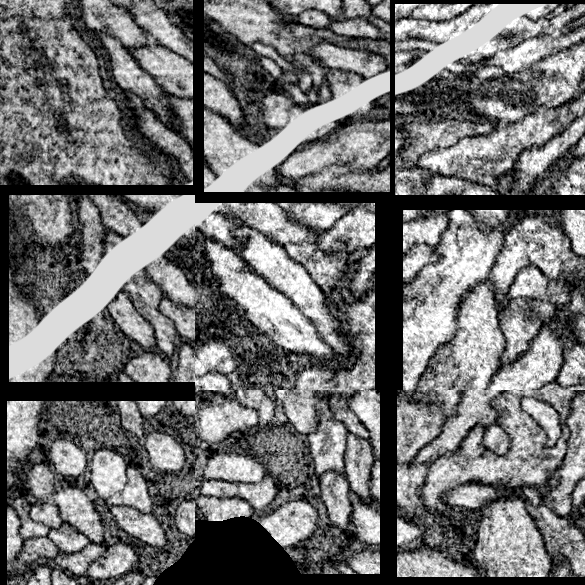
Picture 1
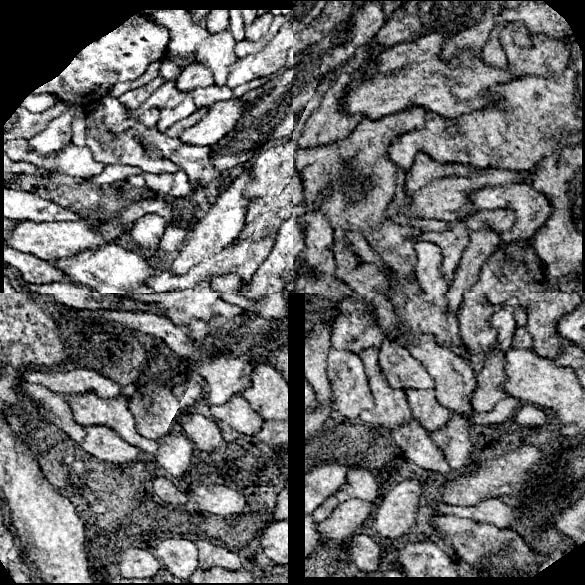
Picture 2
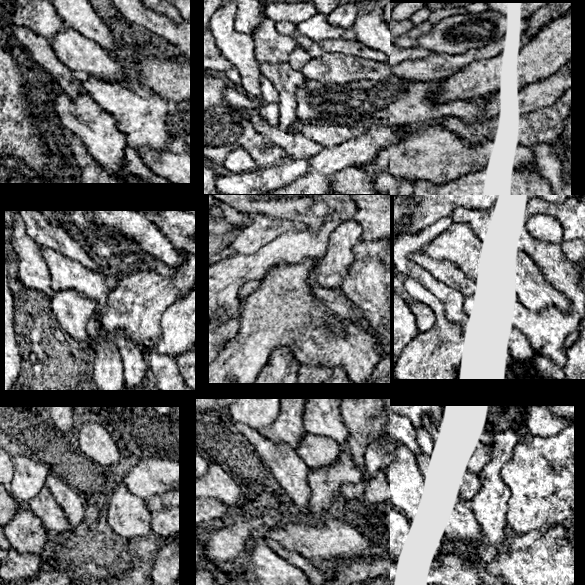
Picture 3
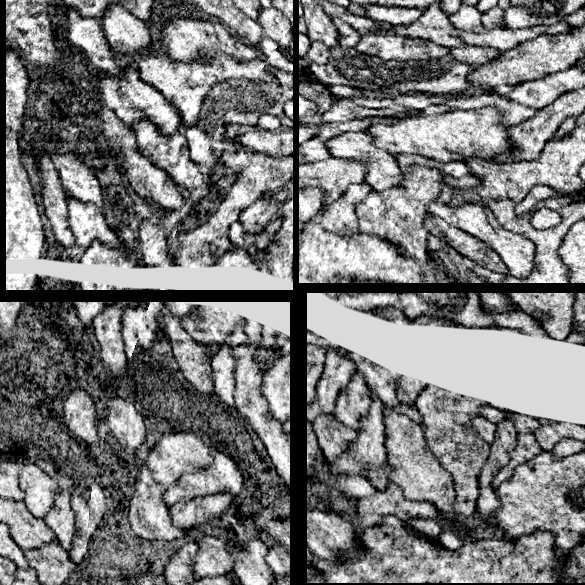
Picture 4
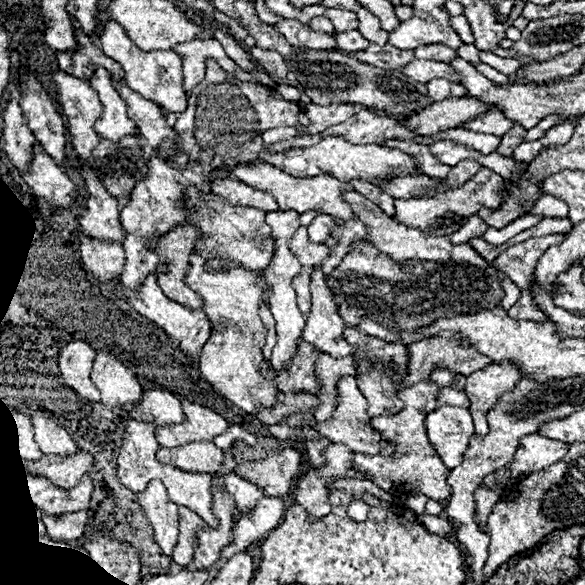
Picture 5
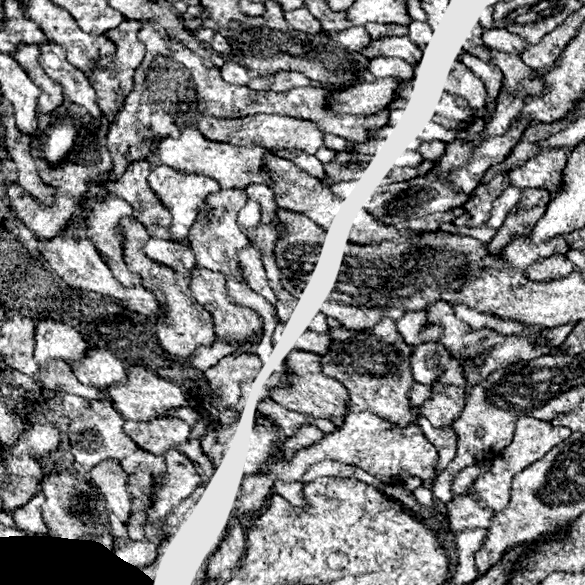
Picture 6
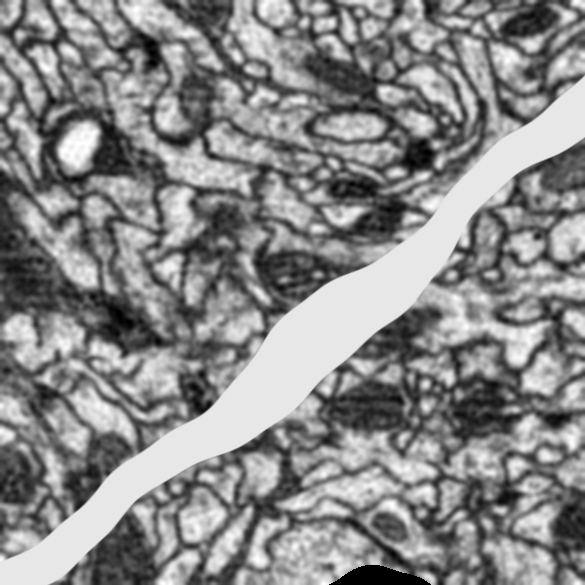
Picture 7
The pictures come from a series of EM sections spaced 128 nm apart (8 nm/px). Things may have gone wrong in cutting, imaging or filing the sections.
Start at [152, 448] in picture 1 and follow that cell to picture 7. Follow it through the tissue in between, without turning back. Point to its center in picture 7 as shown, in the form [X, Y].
[62, 335]

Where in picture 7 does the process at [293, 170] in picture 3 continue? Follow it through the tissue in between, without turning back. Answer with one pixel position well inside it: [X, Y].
[184, 225]

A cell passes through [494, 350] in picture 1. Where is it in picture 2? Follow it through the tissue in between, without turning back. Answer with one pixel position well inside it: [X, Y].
[367, 148]

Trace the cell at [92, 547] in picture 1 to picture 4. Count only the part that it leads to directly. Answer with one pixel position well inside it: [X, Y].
[3, 571]

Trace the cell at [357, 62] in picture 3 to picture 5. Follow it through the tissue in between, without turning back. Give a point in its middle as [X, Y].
[422, 71]

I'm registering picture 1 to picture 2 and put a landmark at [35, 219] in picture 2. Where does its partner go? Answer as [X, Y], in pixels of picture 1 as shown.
[147, 29]

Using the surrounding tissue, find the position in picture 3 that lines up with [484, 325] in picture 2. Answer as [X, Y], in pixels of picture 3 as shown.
[406, 429]

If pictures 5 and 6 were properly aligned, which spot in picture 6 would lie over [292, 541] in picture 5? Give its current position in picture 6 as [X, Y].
[284, 530]

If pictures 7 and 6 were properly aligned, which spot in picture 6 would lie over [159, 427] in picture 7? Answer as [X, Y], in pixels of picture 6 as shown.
[144, 417]

